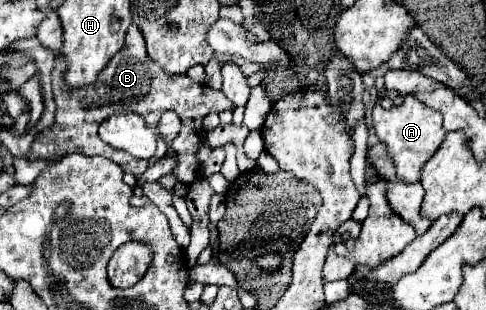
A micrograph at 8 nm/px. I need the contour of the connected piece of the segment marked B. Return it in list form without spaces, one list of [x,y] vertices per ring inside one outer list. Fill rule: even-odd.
[[[136,25],[128,27],[124,49],[110,59],[108,67],[98,75],[98,81],[94,85],[82,87],[82,89],[68,89],[62,83],[64,69],[66,69],[66,63],[56,53],[56,63],[52,69],[52,93],[54,93],[54,101],[56,101],[54,125],[50,125],[50,129],[48,129],[50,133],[46,139],[42,139],[42,133],[38,133],[38,139],[34,139],[34,145],[30,147],[30,153],[26,157],[28,161],[36,161],[36,159],[54,161],[68,153],[102,155],[106,159],[116,161],[126,173],[132,173],[138,177],[146,167],[144,161],[134,159],[126,151],[112,149],[108,143],[100,141],[98,127],[110,113],[130,109],[130,111],[136,111],[138,115],[142,115],[146,125],[150,125],[150,129],[154,129],[160,119],[160,113],[172,109],[182,119],[182,129],[180,129],[178,137],[174,139],[174,143],[170,145],[170,149],[176,155],[176,167],[172,173],[176,175],[178,181],[190,185],[202,173],[202,167],[198,163],[198,147],[206,135],[202,119],[212,109],[218,109],[218,113],[222,113],[226,109],[234,109],[234,105],[224,97],[222,91],[216,91],[204,83],[194,83],[186,75],[168,75],[156,61],[150,61],[150,57],[146,53],[146,43],[144,43],[142,31],[138,31]],[[60,123],[64,123],[62,133],[60,133]]]

